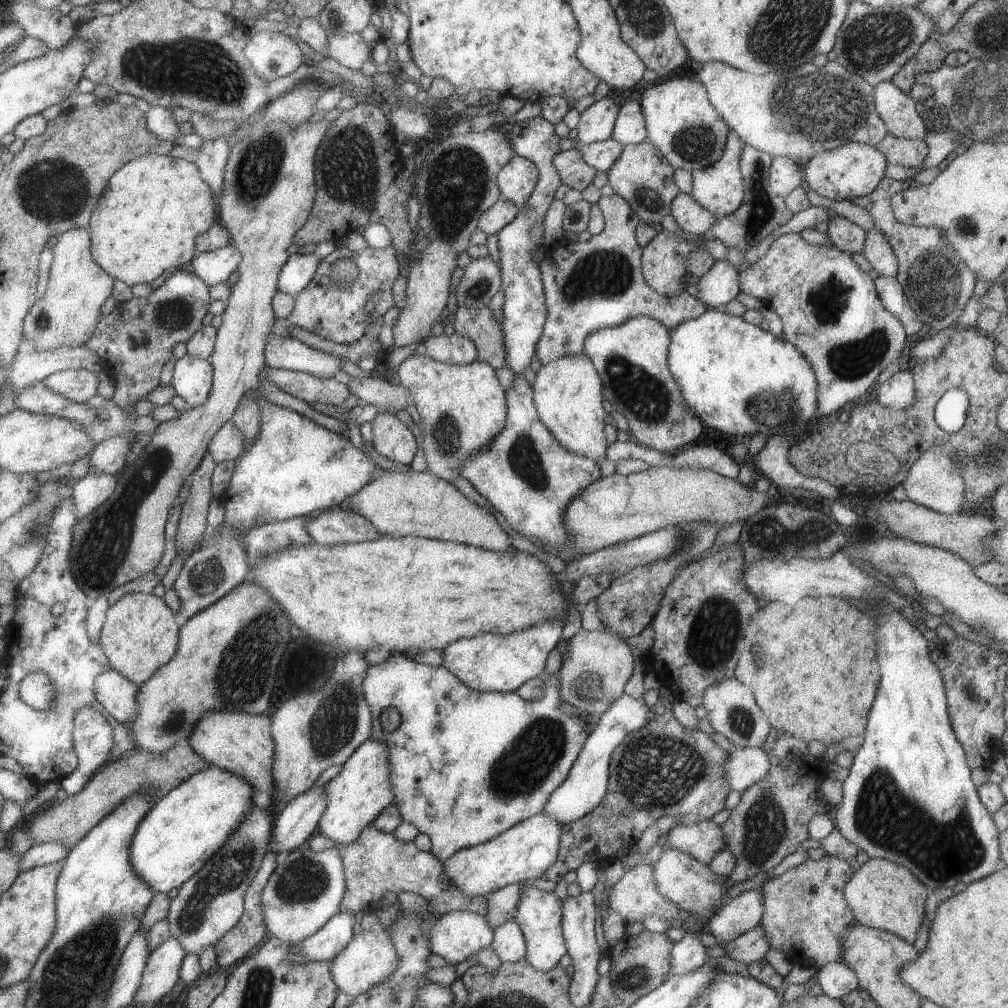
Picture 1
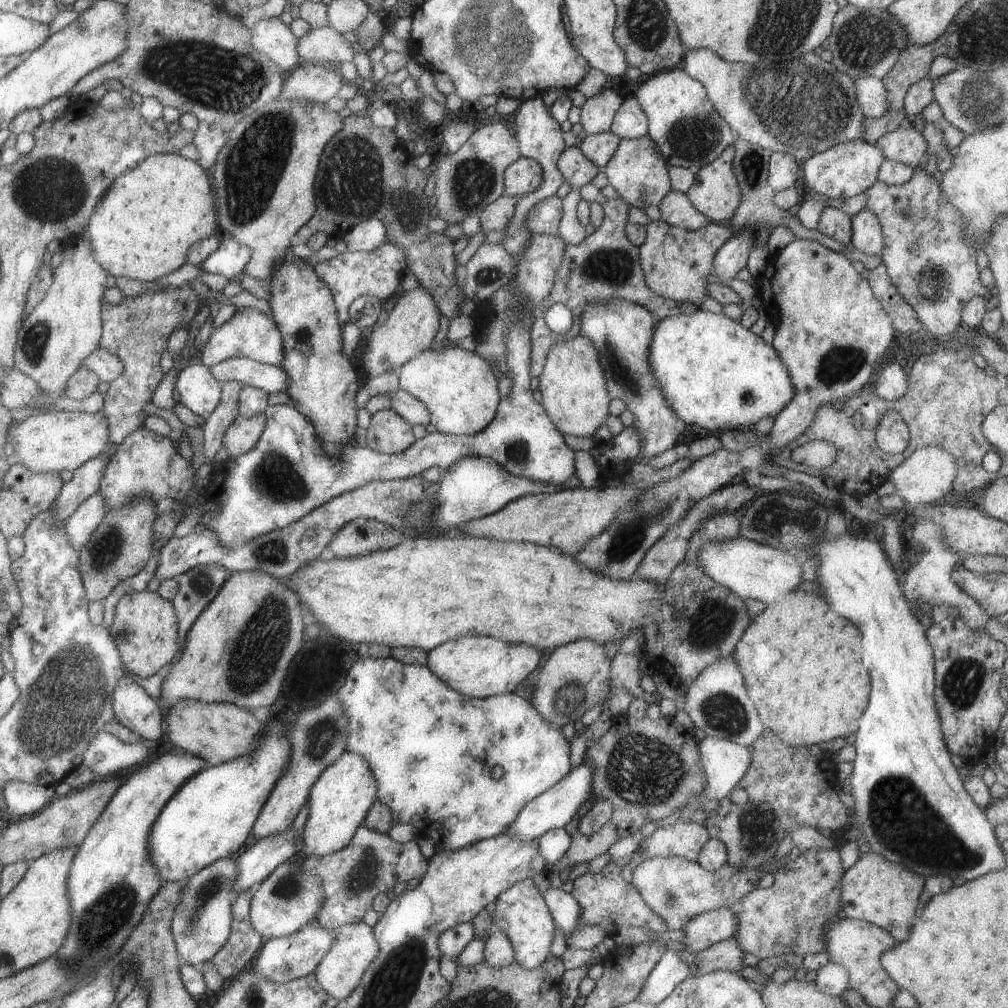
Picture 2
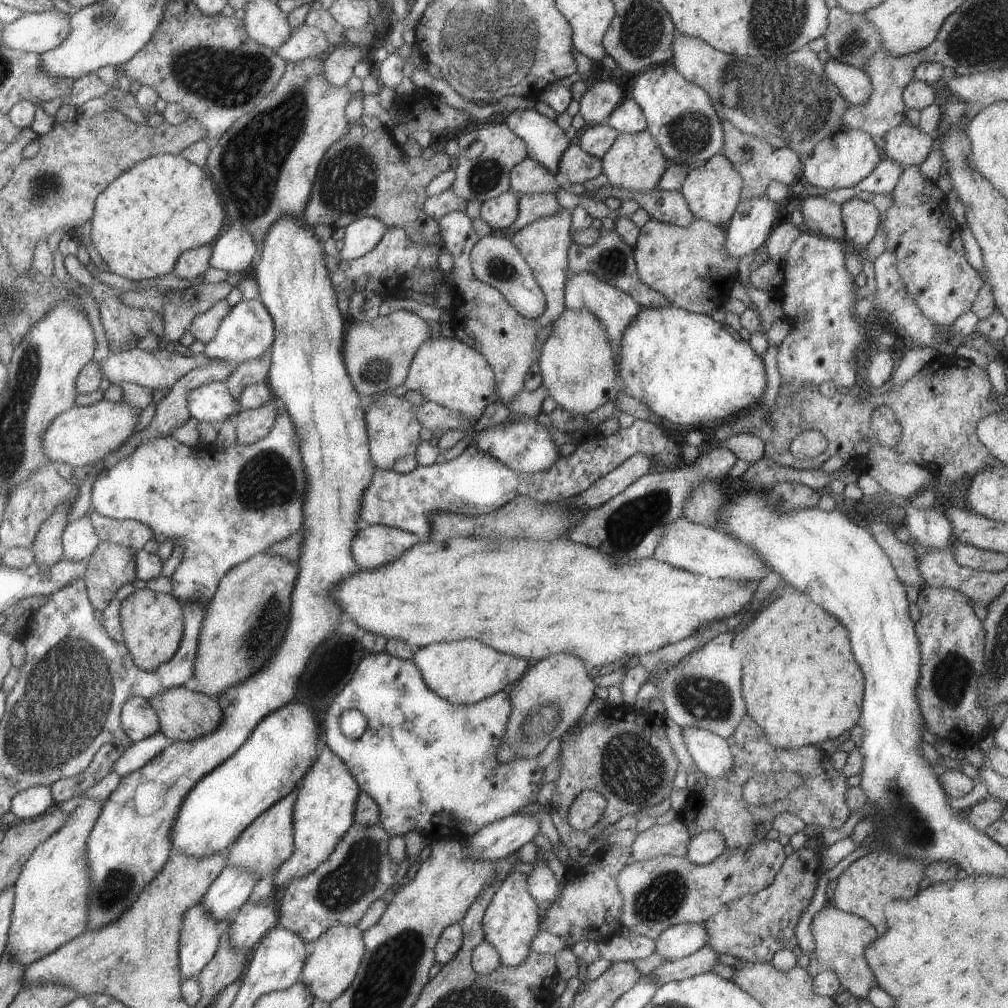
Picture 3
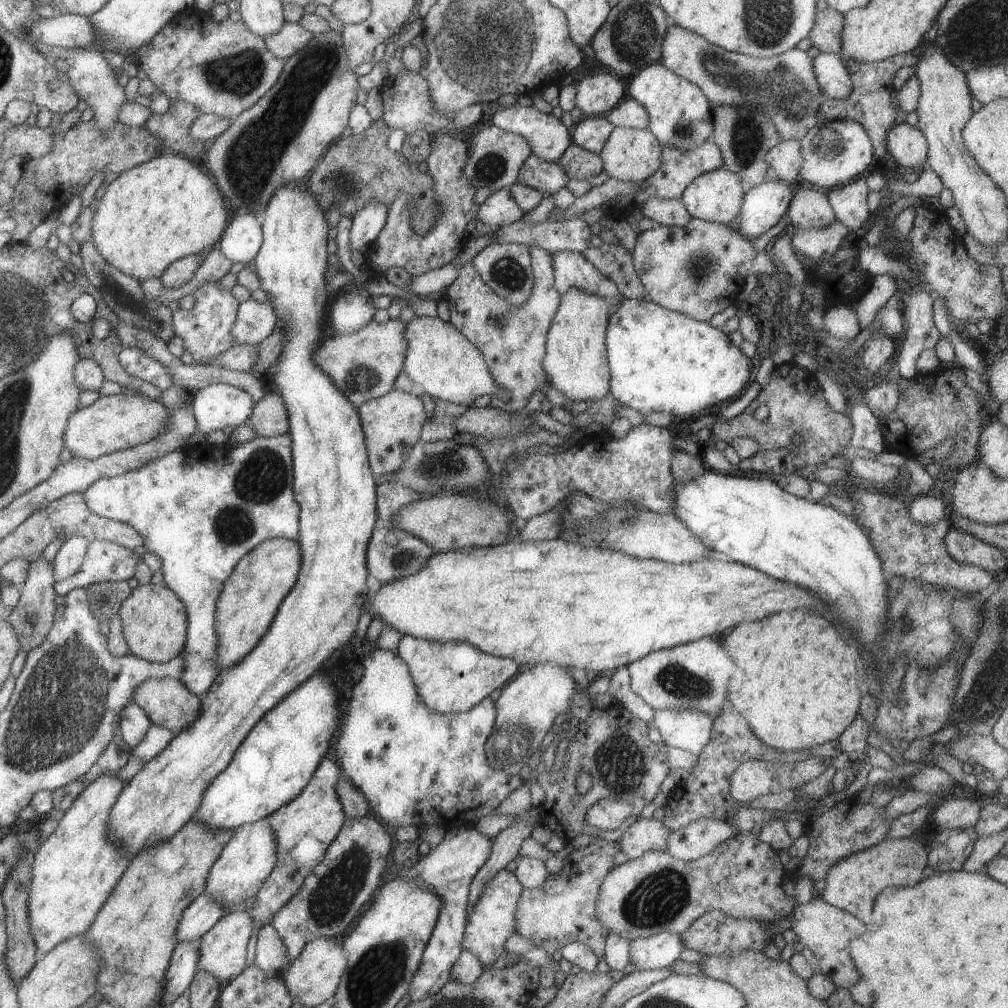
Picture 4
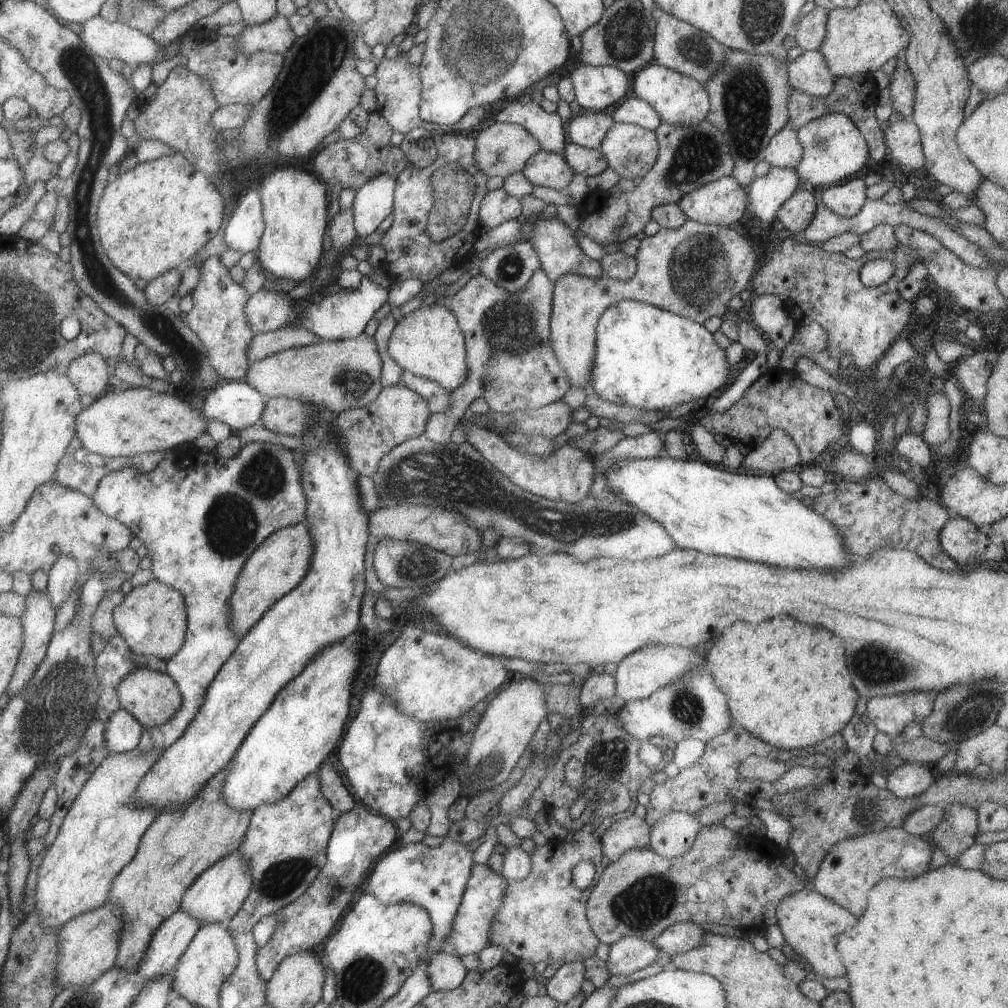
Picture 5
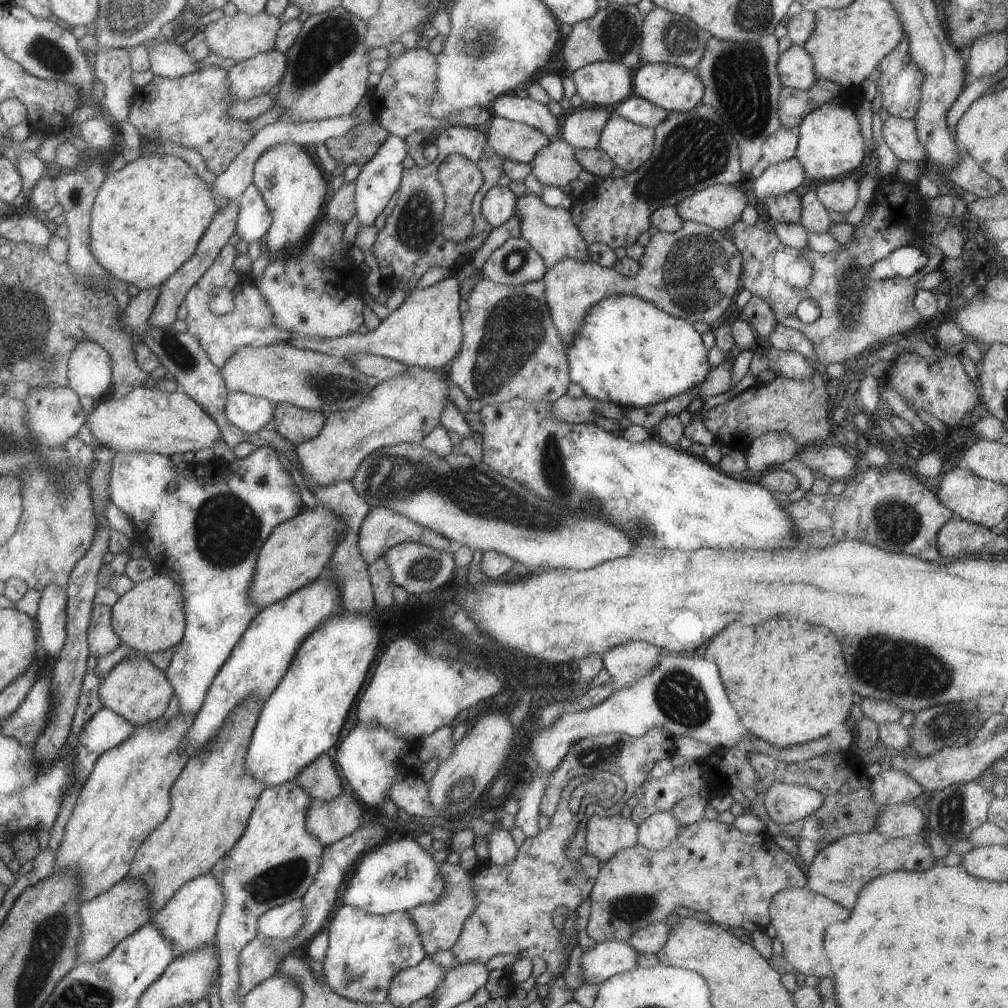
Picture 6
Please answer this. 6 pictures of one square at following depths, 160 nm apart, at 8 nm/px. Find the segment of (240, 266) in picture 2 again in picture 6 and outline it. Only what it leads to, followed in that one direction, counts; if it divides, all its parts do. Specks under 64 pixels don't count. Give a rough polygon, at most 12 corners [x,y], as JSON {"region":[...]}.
{"region":[[251,183],[240,194],[236,230],[247,244],[272,221]]}

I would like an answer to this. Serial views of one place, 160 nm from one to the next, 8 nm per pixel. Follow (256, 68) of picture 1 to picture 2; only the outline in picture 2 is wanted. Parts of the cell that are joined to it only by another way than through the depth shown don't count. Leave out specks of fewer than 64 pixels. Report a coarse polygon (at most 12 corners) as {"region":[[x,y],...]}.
{"region":[[279,18],[250,30],[253,50],[286,75],[299,65],[297,38]]}

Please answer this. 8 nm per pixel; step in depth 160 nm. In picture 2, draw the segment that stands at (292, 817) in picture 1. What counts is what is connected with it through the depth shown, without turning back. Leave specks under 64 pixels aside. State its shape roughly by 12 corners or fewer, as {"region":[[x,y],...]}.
{"region":[[292,824],[235,857],[233,892],[255,889],[295,853]]}

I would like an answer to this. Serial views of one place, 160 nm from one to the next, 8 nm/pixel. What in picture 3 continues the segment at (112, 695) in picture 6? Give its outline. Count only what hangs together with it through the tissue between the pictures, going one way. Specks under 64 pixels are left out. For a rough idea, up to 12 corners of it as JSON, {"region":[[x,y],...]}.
{"region":[[175,686],[151,696],[159,731],[173,742],[211,734],[217,700]]}

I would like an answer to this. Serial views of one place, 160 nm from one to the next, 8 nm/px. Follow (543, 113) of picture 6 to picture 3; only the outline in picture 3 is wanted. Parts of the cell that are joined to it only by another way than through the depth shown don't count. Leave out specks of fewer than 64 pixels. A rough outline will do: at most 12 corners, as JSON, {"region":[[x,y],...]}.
{"region":[[532,109],[503,123],[528,157],[558,175],[571,142],[555,121]]}

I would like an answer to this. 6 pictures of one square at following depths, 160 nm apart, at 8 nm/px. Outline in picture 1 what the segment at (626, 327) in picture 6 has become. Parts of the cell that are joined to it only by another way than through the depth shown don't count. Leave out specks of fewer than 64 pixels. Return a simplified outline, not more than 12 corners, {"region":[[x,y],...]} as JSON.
{"region":[[722,309],[669,330],[667,367],[704,427],[805,438],[815,374]]}

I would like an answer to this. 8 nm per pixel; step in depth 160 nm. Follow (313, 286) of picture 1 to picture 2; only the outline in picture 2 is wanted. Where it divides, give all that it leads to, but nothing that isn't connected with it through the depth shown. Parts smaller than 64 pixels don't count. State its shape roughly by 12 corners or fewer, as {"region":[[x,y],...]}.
{"region":[[387,241],[345,251],[313,270],[330,291],[339,328],[355,298],[384,303],[406,264]]}

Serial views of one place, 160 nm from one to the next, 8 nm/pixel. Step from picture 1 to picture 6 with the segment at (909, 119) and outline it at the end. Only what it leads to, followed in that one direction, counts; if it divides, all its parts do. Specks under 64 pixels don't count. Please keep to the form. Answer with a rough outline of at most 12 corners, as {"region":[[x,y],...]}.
{"region":[[791,44],[779,55],[782,86],[808,89],[817,80],[811,57]]}

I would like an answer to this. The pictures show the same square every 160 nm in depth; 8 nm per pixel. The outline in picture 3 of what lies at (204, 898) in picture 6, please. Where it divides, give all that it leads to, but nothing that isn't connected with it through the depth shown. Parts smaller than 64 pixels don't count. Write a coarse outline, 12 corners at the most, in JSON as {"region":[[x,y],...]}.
{"region":[[299,785],[226,850],[226,866],[262,879],[293,851]]}

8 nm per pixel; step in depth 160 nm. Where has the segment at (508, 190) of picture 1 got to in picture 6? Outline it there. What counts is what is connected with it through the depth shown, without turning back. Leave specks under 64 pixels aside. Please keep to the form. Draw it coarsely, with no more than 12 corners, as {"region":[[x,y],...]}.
{"region":[[557,138],[535,153],[531,174],[565,186],[582,170],[574,148]]}

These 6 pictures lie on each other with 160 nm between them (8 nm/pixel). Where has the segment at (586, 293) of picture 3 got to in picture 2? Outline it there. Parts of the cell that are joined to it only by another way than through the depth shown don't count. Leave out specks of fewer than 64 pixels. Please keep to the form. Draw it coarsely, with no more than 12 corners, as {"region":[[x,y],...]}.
{"region":[[621,298],[591,304],[580,334],[609,399],[633,415],[640,454],[677,445],[647,362],[653,316]]}

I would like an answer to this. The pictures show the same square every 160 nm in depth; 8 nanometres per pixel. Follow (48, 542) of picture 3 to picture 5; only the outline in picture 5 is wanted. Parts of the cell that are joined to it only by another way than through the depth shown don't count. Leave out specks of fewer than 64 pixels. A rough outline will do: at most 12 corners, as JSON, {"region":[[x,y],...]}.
{"region":[[29,591],[19,617],[24,634],[6,686],[13,698],[45,658],[55,609]]}

